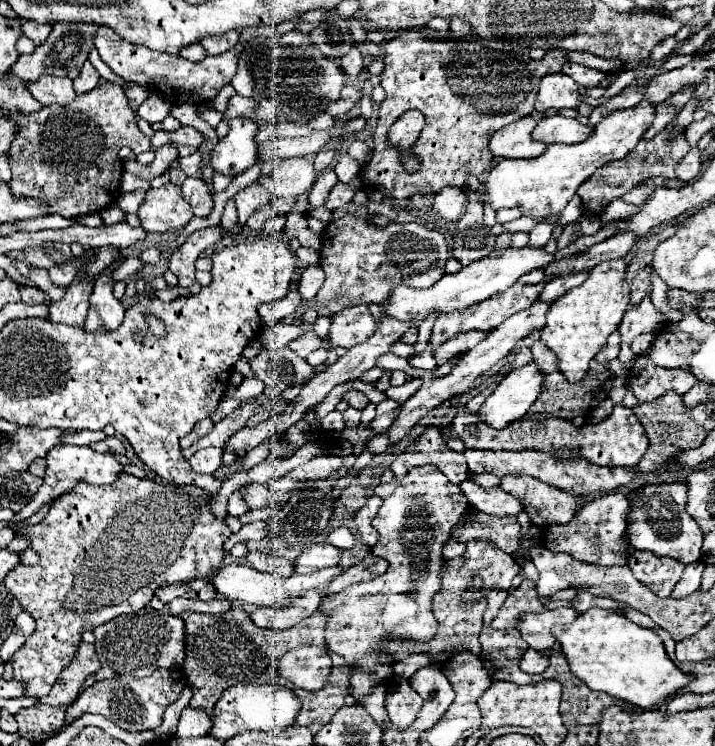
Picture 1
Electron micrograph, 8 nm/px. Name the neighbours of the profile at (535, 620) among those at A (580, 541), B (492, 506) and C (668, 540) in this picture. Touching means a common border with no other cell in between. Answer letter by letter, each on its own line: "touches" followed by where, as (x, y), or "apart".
A: apart
B: apart
C: apart

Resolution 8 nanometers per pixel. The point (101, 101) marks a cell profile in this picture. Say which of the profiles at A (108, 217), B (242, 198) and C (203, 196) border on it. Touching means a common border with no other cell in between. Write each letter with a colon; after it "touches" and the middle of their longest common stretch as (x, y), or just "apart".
A: touches (107, 207)
B: apart
C: apart

